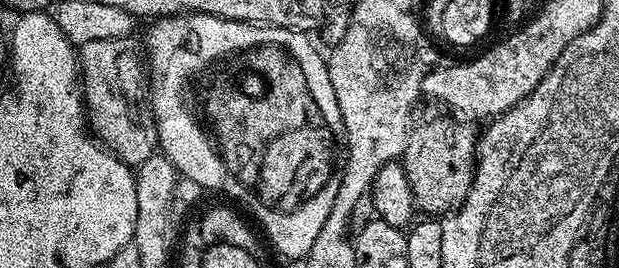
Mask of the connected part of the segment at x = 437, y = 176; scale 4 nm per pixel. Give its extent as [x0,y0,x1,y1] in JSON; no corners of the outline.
[402,117,478,216]

